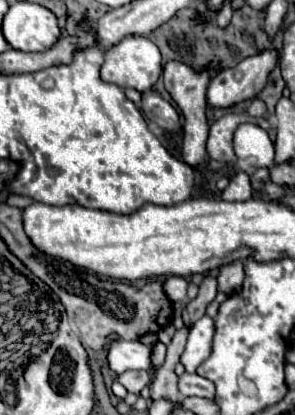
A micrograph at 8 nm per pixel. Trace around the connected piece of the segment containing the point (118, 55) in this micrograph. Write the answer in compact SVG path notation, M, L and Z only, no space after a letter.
M129 35L105 51L101 79L123 89L133 87L143 93L157 83L161 71L161 55L155 43L141 35Z

